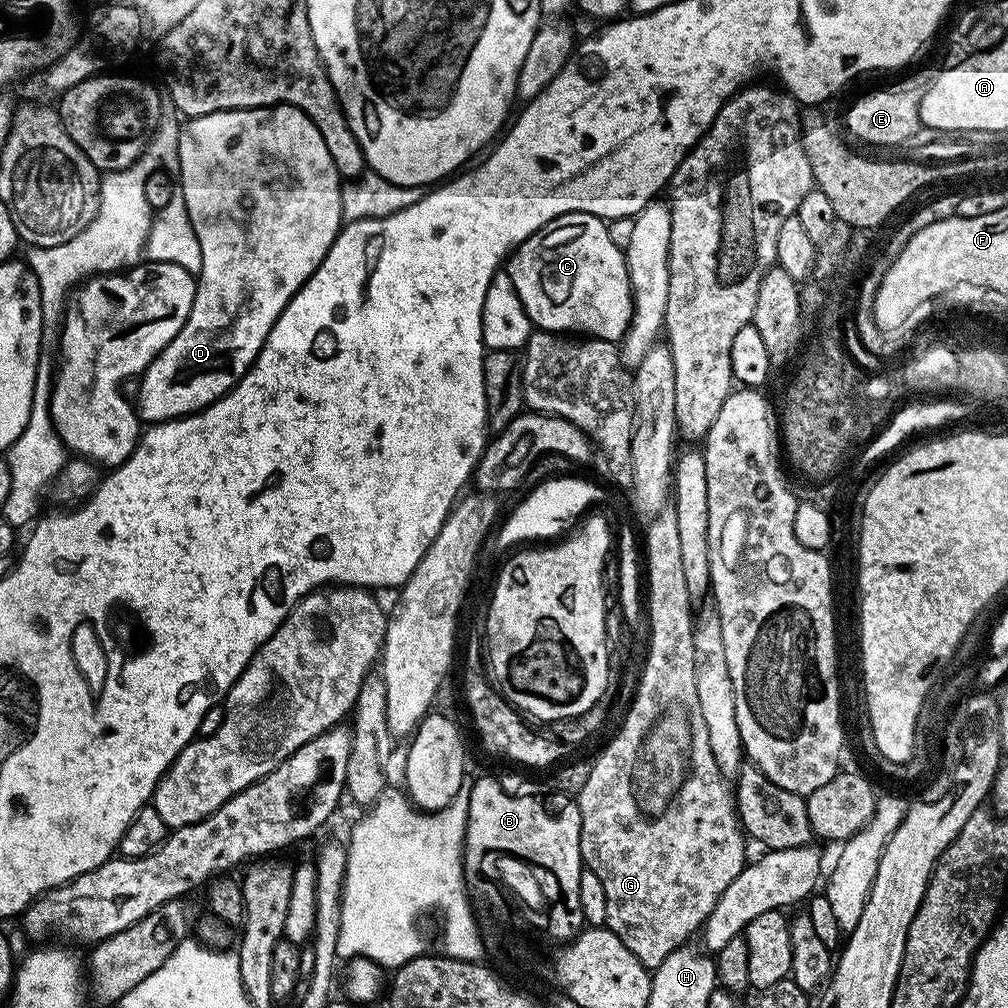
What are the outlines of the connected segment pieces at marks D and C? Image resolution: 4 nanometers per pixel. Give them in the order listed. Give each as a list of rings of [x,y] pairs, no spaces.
[[[275,104],[273,108],[247,108],[246,110],[222,110],[214,114],[194,116],[183,121],[176,137],[175,163],[180,163],[179,195],[184,197],[186,210],[190,214],[190,222],[194,226],[194,234],[198,234],[198,246],[202,246],[202,270],[196,282],[196,297],[188,315],[188,321],[178,330],[178,334],[163,348],[152,364],[142,374],[140,396],[138,399],[138,415],[144,422],[161,420],[179,420],[181,416],[189,416],[192,412],[200,412],[208,408],[216,400],[231,392],[236,384],[248,373],[256,362],[256,356],[262,350],[274,322],[282,314],[282,310],[294,298],[294,294],[314,274],[314,270],[326,258],[330,246],[336,241],[342,227],[340,192],[342,177],[334,166],[334,158],[330,158],[330,150],[326,150],[326,142],[318,126],[302,110],[289,104]]]
[[[571,212],[570,214],[562,214],[558,218],[554,218],[545,228],[539,228],[534,235],[526,238],[526,242],[520,244],[520,247],[512,253],[510,259],[507,261],[506,271],[510,282],[514,282],[514,290],[518,290],[518,298],[522,298],[522,306],[526,310],[526,314],[537,329],[561,334],[583,334],[585,337],[597,340],[620,342],[623,341],[625,332],[628,331],[628,327],[632,324],[632,283],[628,277],[624,249],[614,246],[614,242],[608,233],[607,223],[599,220],[594,214]]]

